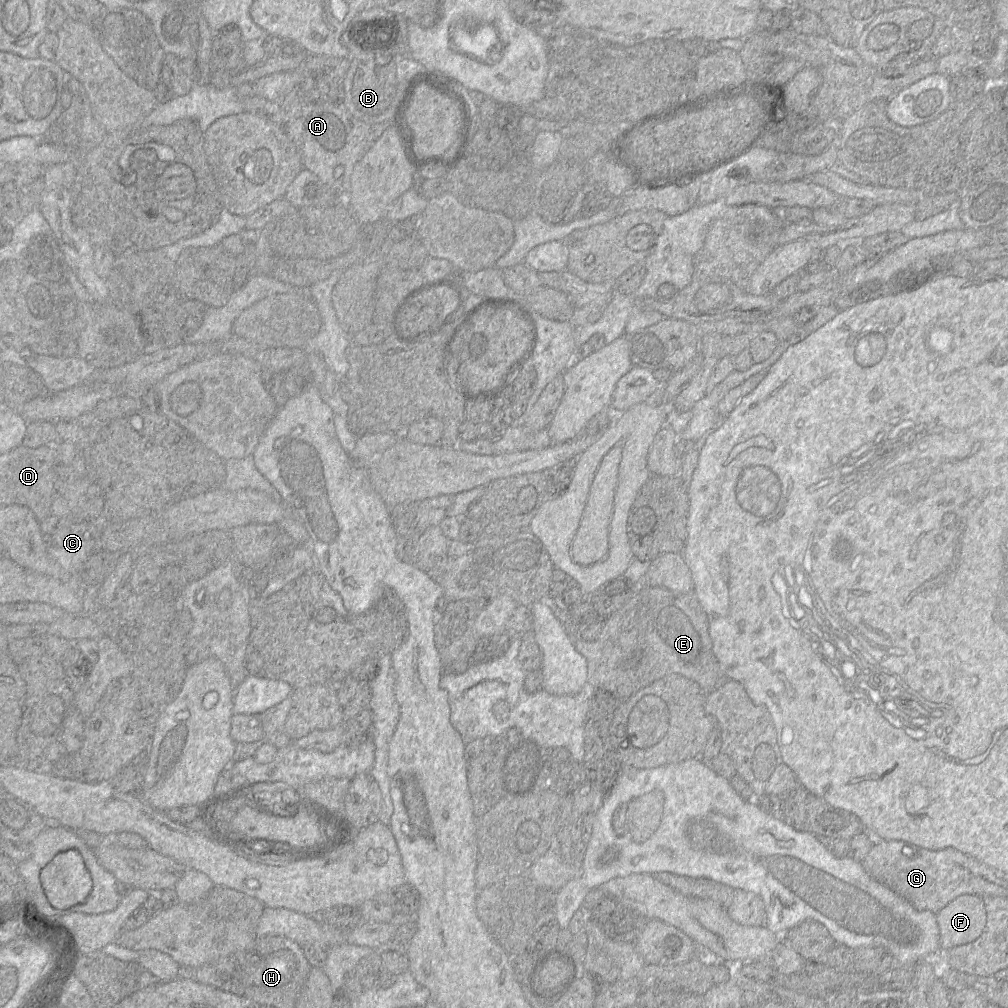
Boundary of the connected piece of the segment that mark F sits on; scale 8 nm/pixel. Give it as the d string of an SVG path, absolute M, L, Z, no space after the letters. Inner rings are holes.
M963 894L936 913L940 935L940 950L975 941L986 924L983 898Z

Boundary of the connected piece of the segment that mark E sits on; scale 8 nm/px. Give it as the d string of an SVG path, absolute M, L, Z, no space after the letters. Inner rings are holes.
M641 587L624 607L604 621L602 631L595 641L579 639L574 641L574 645L587 660L588 688L605 687L620 701L672 674L697 683L705 694L719 689L725 680L733 680L724 676L714 656L708 619L694 591L675 594L662 587Z

